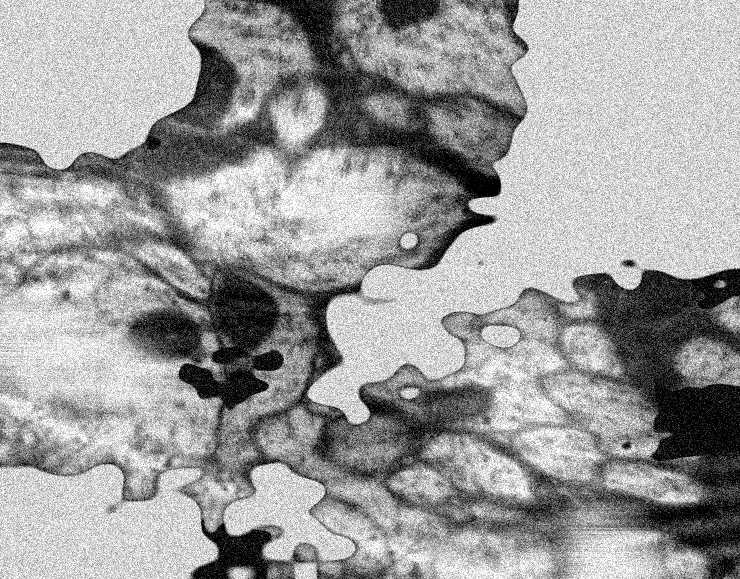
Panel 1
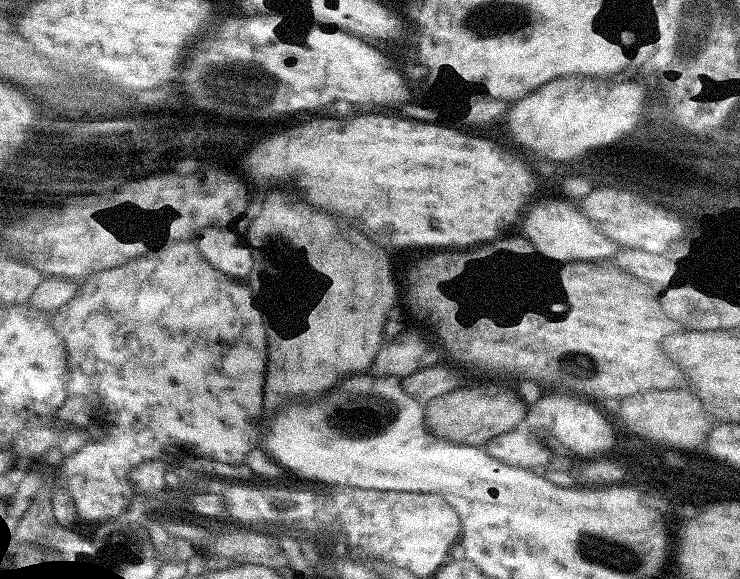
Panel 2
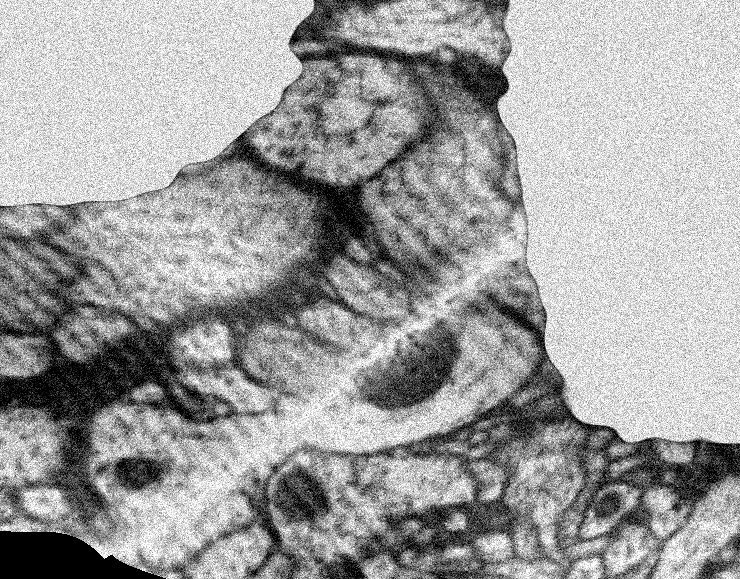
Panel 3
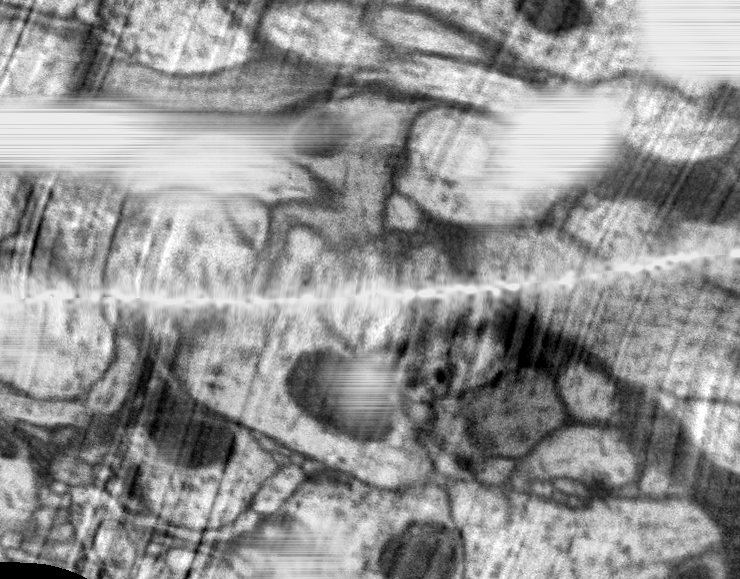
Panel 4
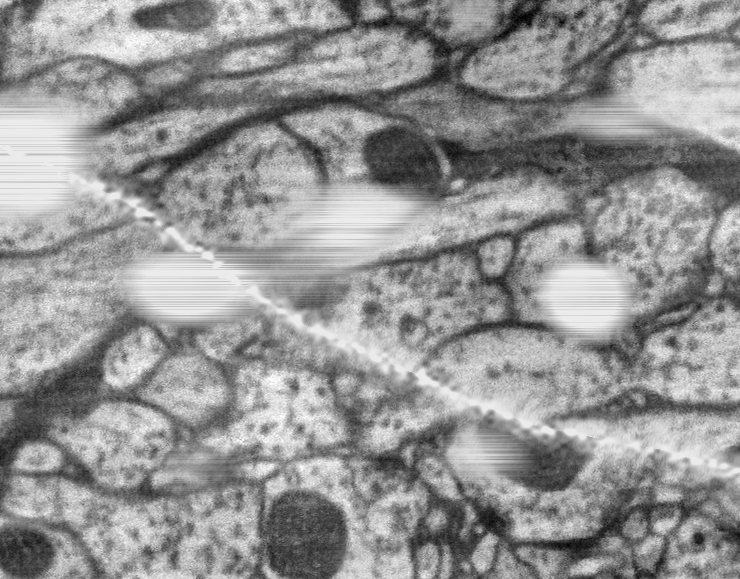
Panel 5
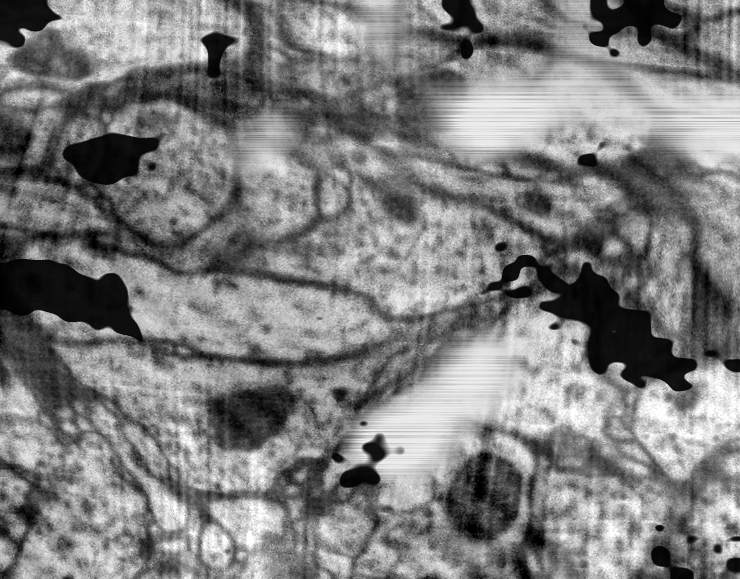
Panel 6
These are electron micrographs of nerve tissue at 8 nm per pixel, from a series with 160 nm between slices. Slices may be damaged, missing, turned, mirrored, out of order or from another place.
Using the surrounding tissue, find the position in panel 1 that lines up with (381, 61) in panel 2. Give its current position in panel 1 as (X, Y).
(332, 37)

